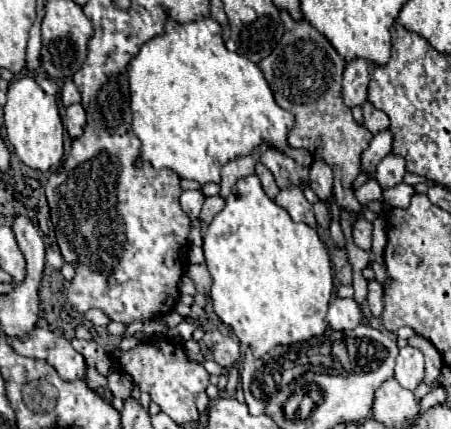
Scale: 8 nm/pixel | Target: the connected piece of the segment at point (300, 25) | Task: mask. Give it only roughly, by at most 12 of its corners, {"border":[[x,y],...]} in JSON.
{"border":[[281,11],[283,39],[259,67],[295,117],[289,145],[351,185],[373,135],[341,99],[345,59],[309,21]]}

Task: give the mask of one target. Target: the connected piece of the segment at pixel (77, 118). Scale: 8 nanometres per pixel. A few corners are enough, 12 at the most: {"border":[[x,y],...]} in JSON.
{"border":[[79,103],[67,107],[65,129],[77,139],[85,127]]}

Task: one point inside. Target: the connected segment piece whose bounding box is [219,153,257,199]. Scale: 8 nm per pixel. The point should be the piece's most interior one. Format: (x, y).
(242, 166)

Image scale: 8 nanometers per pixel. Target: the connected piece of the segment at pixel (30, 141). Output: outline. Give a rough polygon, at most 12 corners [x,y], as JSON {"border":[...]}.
{"border":[[15,79],[3,107],[17,157],[39,171],[63,159],[55,97]]}

